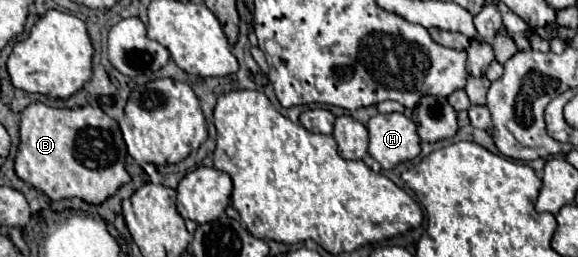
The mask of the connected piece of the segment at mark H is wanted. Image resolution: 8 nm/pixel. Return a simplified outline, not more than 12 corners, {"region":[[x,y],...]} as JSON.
{"region":[[405,114],[367,122],[369,154],[383,170],[419,156],[419,136]]}

